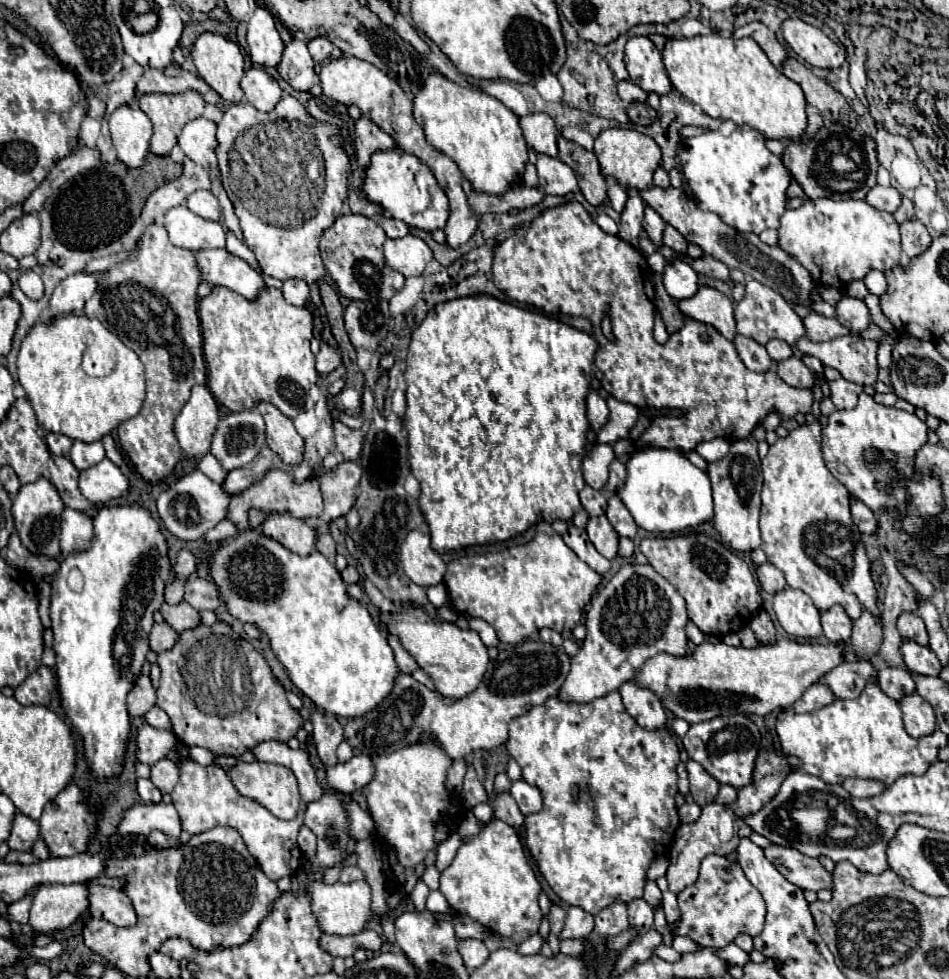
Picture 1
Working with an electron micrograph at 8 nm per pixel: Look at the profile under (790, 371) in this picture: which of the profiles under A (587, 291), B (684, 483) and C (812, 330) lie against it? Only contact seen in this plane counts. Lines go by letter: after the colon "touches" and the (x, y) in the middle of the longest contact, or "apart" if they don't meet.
A: touches (788, 383)
B: apart
C: apart

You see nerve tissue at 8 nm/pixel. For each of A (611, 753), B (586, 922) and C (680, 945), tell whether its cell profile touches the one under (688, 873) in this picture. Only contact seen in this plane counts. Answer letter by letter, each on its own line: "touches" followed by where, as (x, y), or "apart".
A: touches (672, 838)
B: apart
C: apart

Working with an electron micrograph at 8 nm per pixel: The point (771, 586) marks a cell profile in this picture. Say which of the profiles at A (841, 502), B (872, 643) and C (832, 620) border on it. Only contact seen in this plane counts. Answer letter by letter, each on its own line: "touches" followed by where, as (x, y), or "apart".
A: touches (778, 569)
B: apart
C: apart

